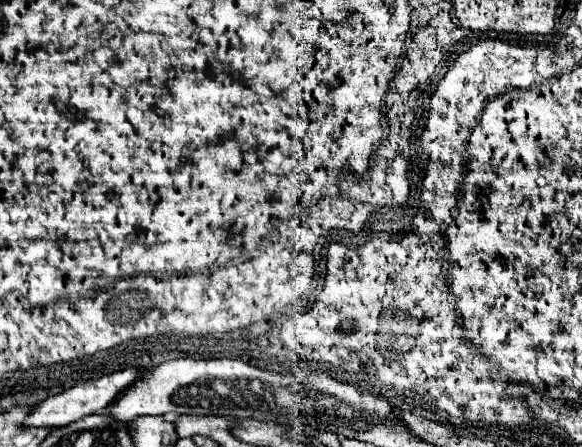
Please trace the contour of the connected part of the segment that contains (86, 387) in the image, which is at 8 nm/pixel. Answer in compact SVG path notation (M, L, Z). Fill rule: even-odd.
M136 369L116 371L112 375L104 375L104 377L94 379L94 381L78 383L78 385L66 389L64 393L48 397L40 405L36 405L36 409L26 417L26 427L66 427L78 419L84 419L86 415L102 413L116 399L116 395L120 395L130 383L134 383L134 379L138 379L140 371L136 371L136 373L134 371Z

